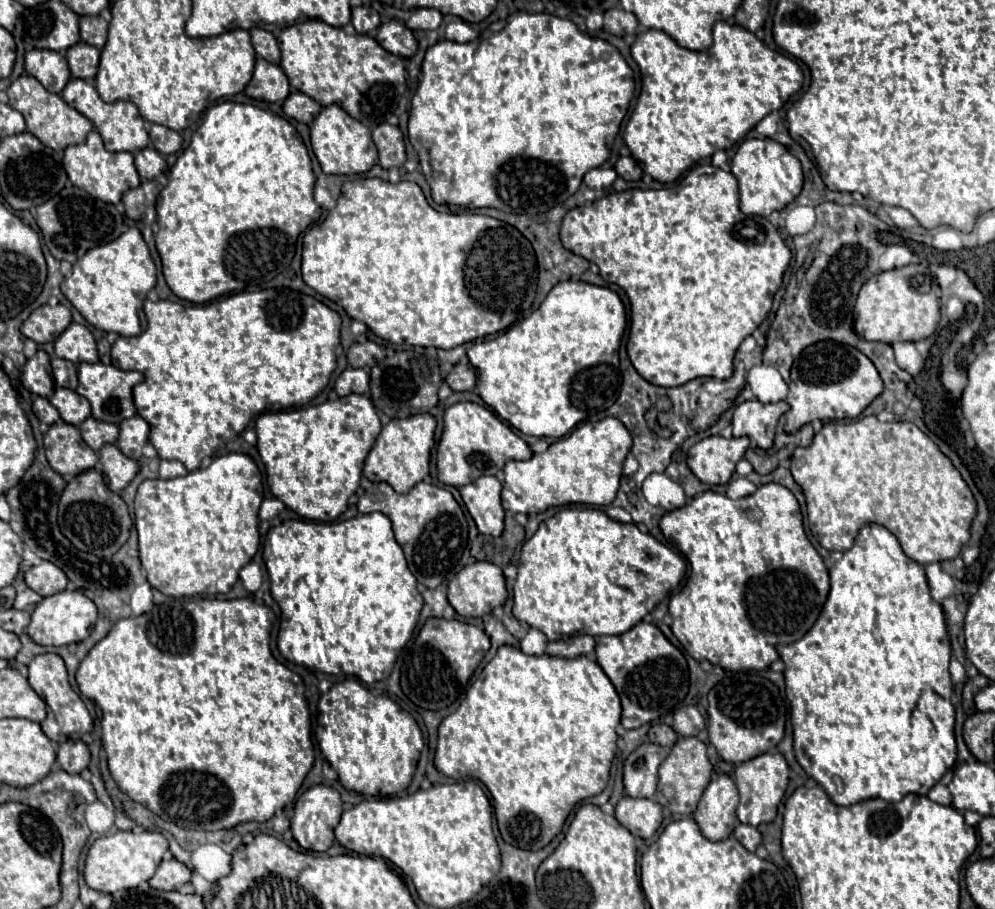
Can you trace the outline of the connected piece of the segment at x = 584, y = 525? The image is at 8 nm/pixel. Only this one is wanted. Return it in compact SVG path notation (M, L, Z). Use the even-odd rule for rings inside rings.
M563 508L541 522L537 532L521 548L519 572L513 584L513 616L541 630L549 640L571 634L623 634L679 586L685 568L681 554L669 550L651 534L641 532L637 524L615 522L597 508Z

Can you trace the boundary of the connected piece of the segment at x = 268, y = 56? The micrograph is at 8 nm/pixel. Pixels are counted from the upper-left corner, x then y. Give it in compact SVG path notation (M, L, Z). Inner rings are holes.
M253 28L251 30L251 42L253 42L253 48L257 52L257 56L273 62L273 64L279 64L279 46L277 46L277 40L271 32L263 30L263 28Z

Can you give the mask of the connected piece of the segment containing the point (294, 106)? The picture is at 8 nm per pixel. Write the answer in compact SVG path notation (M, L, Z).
M293 90L283 104L283 112L289 118L303 122L303 124L311 124L311 120L315 120L315 116L319 114L319 110L321 106L315 104L315 100L311 100L307 94L297 92L297 90Z

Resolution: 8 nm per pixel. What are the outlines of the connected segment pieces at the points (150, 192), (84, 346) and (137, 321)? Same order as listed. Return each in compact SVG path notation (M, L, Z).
M143 182L139 188L127 190L123 194L125 214L131 220L153 224L155 222L155 198L161 192L161 186L157 182Z
M71 324L57 340L55 340L55 354L59 358L79 362L97 362L97 348L95 338L83 324Z
M129 228L125 234L121 234L111 244L103 244L103 246L93 248L91 252L87 252L87 256L83 256L77 262L77 266L85 274L85 280L77 280L77 278L73 278L73 274L69 278L65 278L61 282L61 292L65 294L65 298L95 328L101 328L105 332L117 332L121 336L139 336L147 326L145 316L143 316L143 302L147 298L147 292L155 286L155 274L157 274L155 262L153 262L151 254L149 254L147 244L143 242L141 232L137 228Z

